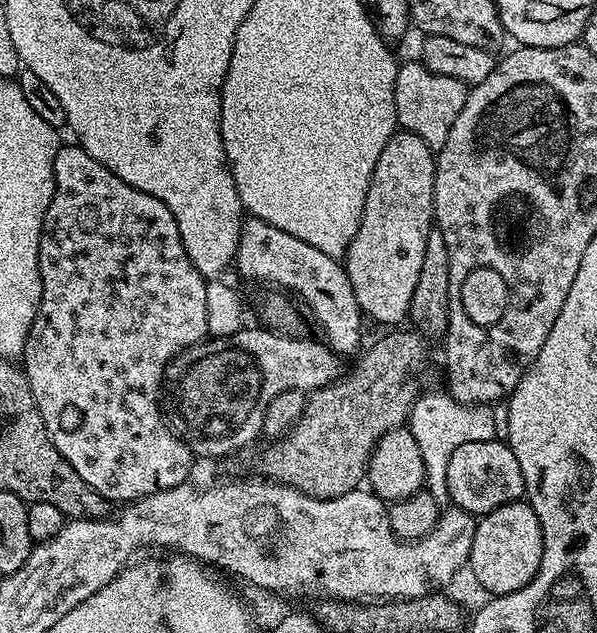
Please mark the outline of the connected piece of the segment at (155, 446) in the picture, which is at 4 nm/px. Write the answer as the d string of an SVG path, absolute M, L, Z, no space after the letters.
M61 146L54 158L54 194L50 206L46 210L44 229L40 235L38 250L40 277L42 278L42 298L40 309L30 326L30 334L24 343L22 367L30 382L30 390L34 394L34 402L38 406L38 414L42 414L42 422L62 458L78 470L82 482L86 482L98 494L102 494L109 502L131 502L141 500L155 492L170 490L174 486L185 483L192 472L194 457L191 450L180 437L164 422L162 415L162 385L166 366L179 352L200 343L209 335L206 318L206 290L209 281L190 262L186 254L186 246L182 246L182 234L178 234L178 222L174 222L174 214L158 198L146 194L142 190L134 190L122 178L118 178L102 162L90 158L86 150L79 146Z

